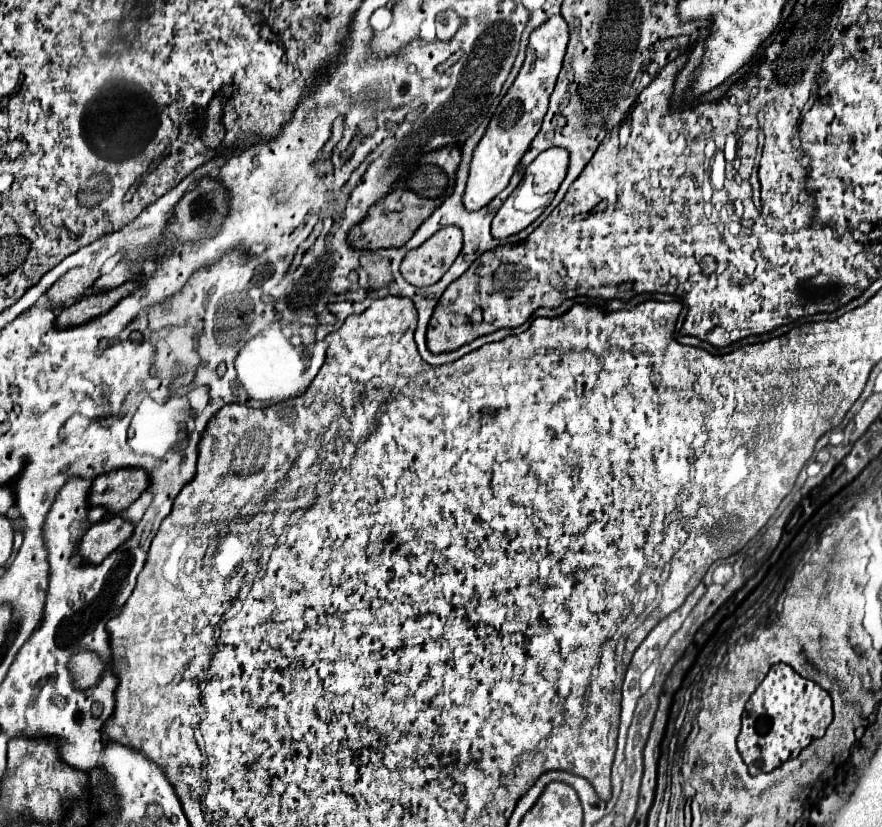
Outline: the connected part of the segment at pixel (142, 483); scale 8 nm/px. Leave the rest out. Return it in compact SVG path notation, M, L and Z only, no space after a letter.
M137 468L113 470L109 474L101 474L93 478L87 504L91 508L105 508L113 514L123 512L129 504L133 504L141 492L147 488L147 476Z

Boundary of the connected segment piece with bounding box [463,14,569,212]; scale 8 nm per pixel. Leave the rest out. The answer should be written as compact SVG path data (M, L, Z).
M559 14L549 16L539 28L531 32L527 52L525 52L525 62L515 82L511 84L501 104L497 106L487 126L487 132L483 134L477 148L473 150L469 178L467 178L467 186L463 192L465 210L469 212L481 210L481 206L487 206L509 184L517 162L527 152L533 136L537 136L541 128L543 116L547 112L549 96L553 92L557 74L561 70L561 60L565 56L567 42L569 42L569 28L567 28L567 22Z

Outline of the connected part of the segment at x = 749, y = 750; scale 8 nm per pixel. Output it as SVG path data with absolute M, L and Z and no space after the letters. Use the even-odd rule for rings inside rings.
M775 664L757 686L743 712L743 728L737 738L739 754L749 774L771 772L785 760L795 758L811 740L821 738L833 720L831 696L815 682L799 676L787 664Z

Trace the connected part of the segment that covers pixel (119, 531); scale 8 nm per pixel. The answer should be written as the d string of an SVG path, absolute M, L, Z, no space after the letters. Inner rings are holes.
M119 516L97 522L79 540L79 556L83 558L83 562L101 564L105 556L109 556L119 544L123 544L131 536L131 532L133 524Z

